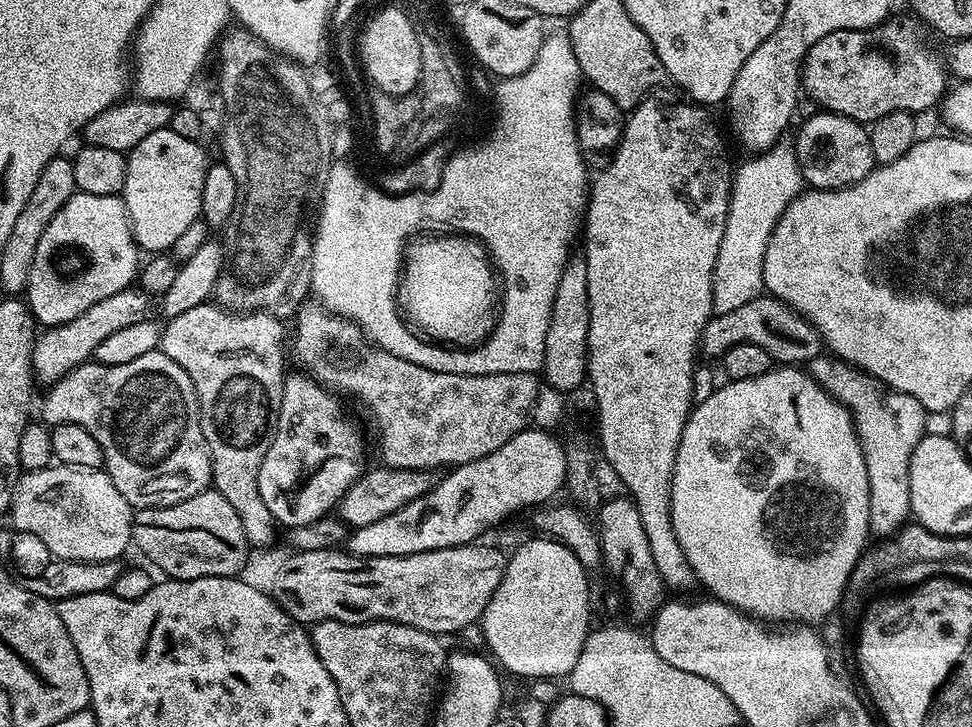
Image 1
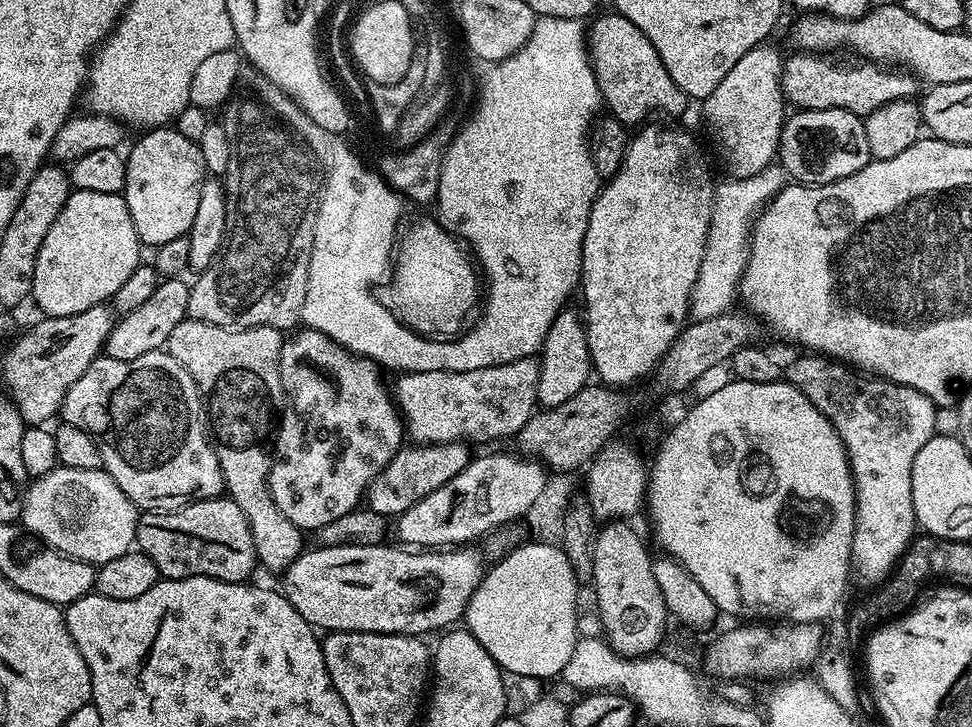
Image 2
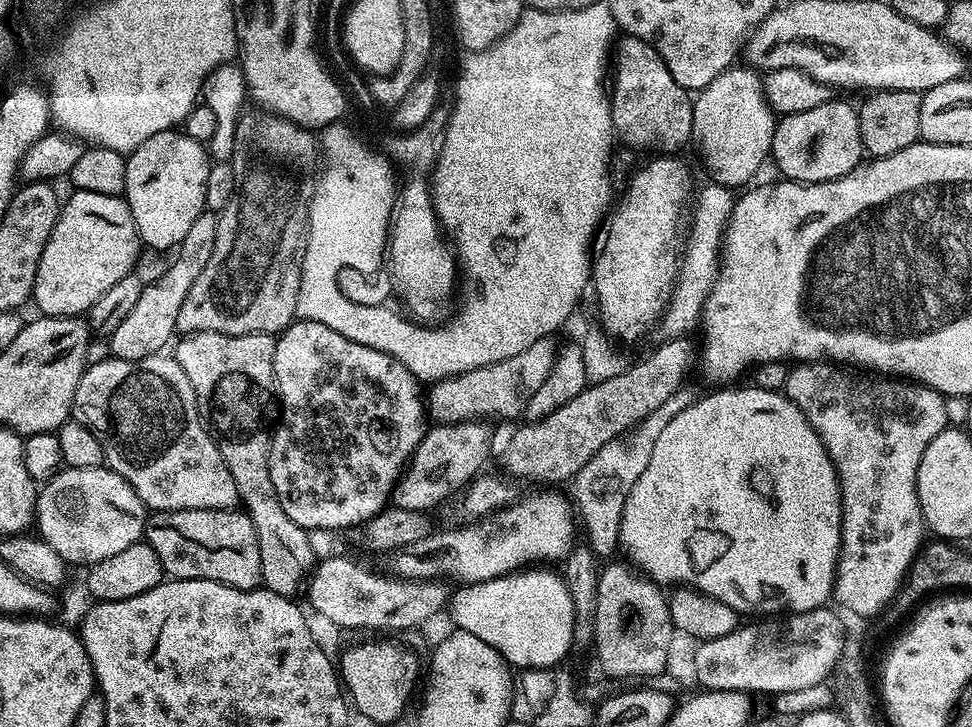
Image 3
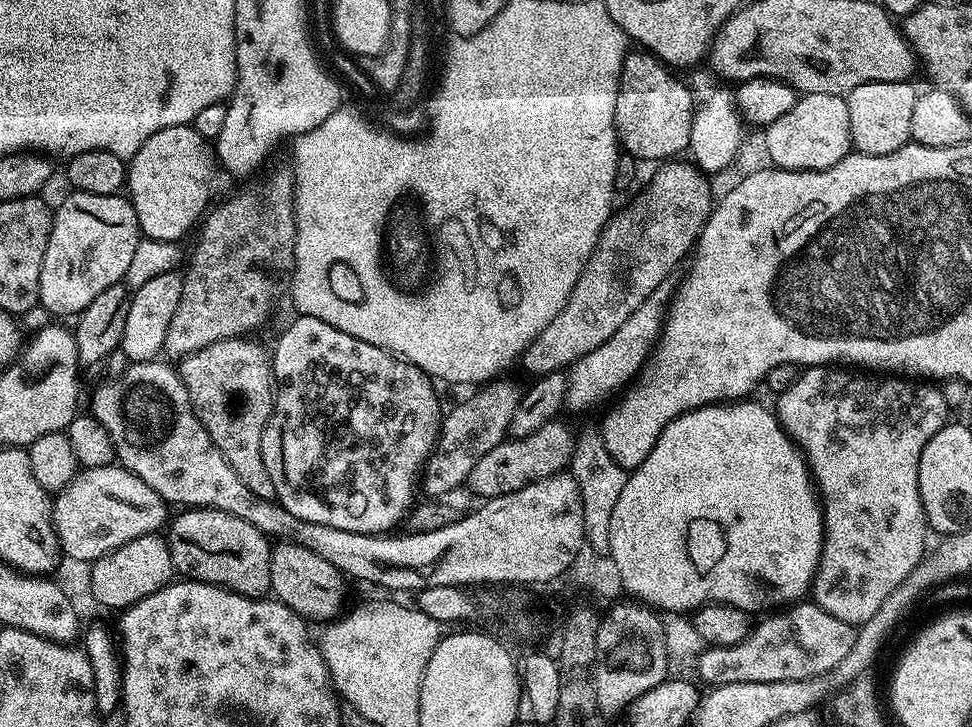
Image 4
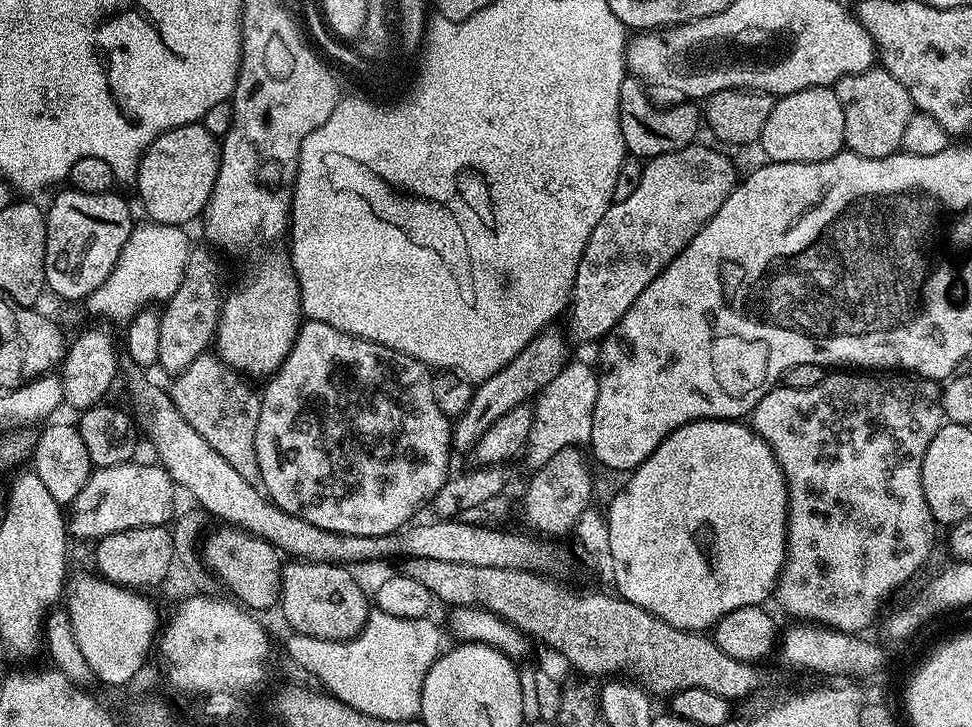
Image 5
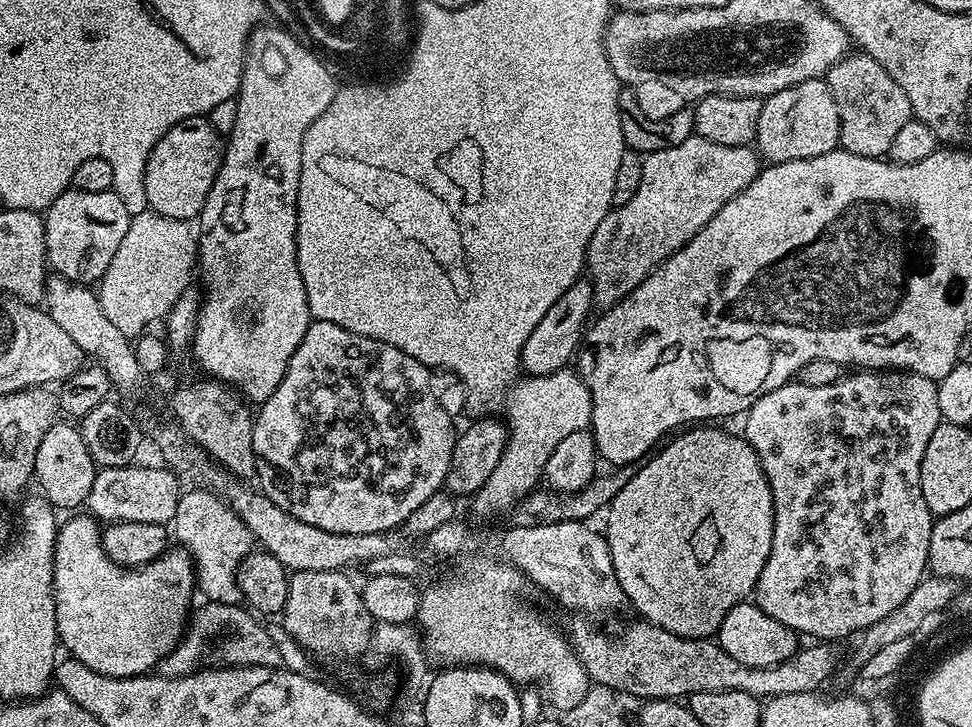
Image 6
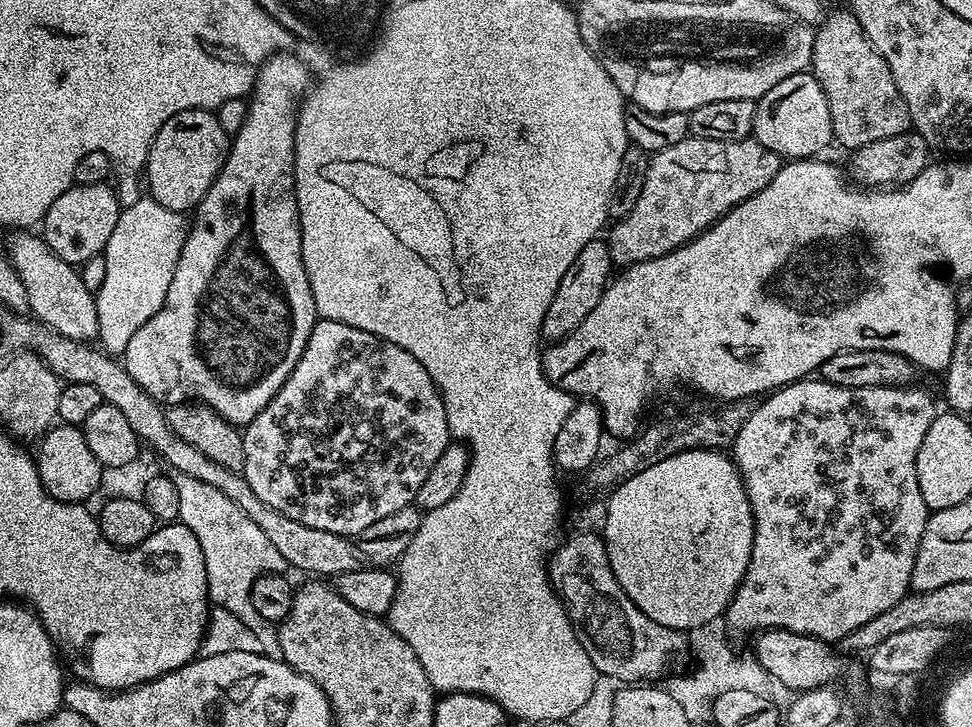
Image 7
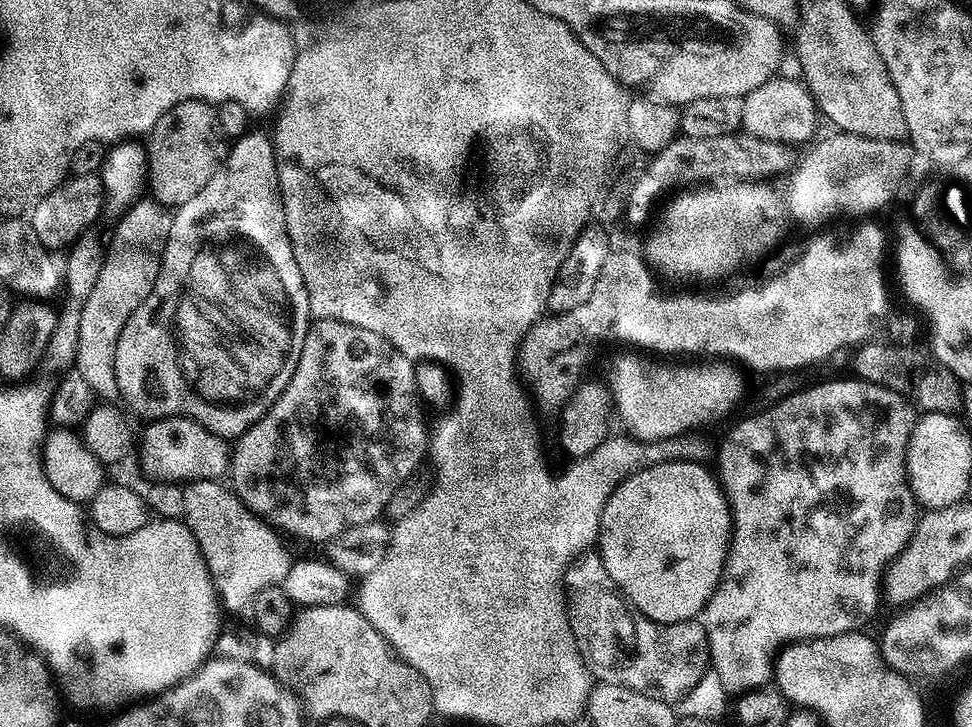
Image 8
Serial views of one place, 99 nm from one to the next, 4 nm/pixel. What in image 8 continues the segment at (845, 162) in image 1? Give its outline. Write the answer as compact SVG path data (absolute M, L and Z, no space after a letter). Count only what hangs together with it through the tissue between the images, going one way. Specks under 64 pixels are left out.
M777 74L771 80L762 82L758 90L750 90L750 94L742 98L743 131L751 136L766 138L770 142L782 142L793 146L801 146L800 144L804 143L807 145L817 135L815 132L818 109L807 87L799 79L796 80L787 80L784 74Z

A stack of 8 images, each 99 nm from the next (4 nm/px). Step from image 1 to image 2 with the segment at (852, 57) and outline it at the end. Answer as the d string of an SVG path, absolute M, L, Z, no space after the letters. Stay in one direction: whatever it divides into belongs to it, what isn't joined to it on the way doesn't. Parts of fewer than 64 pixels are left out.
M803 50L793 53L792 57L789 55L785 59L780 81L785 101L789 105L796 104L792 106L800 110L841 108L863 118L878 110L878 106L886 106L886 102L913 99L917 95L915 92L919 93L922 88L921 81L907 70L897 70L875 62L843 64L840 60L832 60L836 58Z

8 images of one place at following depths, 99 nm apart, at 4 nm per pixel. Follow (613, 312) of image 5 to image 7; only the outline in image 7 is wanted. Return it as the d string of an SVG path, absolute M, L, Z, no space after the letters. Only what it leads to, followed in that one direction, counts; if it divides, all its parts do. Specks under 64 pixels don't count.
M689 134L682 142L674 142L674 146L655 153L648 161L646 182L642 182L642 194L638 194L634 210L615 221L612 233L611 228L607 233L613 265L637 264L681 248L735 204L770 186L781 163L782 158L774 150L766 150L754 138L722 142Z

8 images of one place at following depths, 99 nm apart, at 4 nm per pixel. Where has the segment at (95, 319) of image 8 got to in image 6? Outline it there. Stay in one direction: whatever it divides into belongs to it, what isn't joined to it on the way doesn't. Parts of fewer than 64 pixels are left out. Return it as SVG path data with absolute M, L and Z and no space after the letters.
M146 211L128 221L126 238L114 253L114 262L98 281L98 295L106 318L130 338L145 331L147 324L163 321L183 292L189 291L198 264L198 236L186 220L166 218Z

